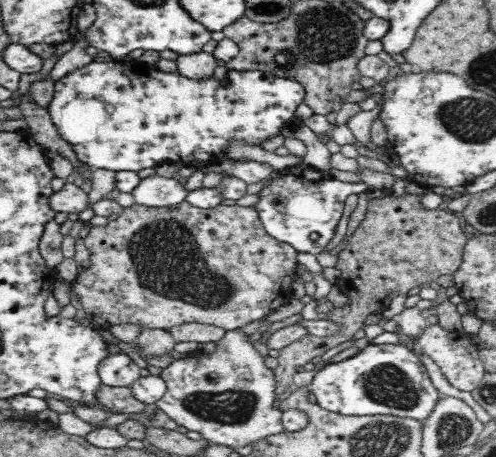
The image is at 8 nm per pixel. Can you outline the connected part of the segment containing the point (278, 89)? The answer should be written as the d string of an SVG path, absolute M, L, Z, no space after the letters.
M132 60L93 61L55 81L54 95L47 110L57 133L72 146L78 160L92 169L137 172L164 161L200 169L222 159L222 153L232 141L261 145L267 139L284 135L282 128L294 123L296 108L305 96L301 83L270 73L230 70L227 76L228 83L221 83L214 77L196 80L177 73L160 72L154 66L143 66Z

